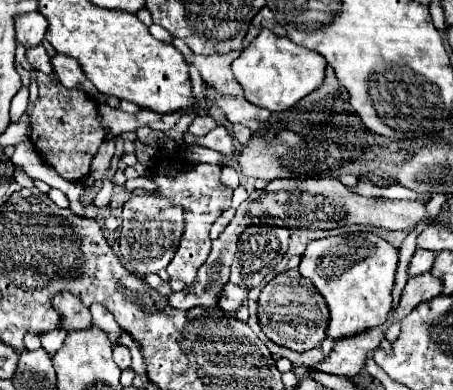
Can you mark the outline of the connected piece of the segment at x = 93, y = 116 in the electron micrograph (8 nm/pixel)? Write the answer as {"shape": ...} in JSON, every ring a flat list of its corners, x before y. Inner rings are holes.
{"shape":[[34,71,40,92,30,119,30,139,40,157,46,159,62,179,80,181,90,173,90,161,106,137,104,127,98,123,96,103,86,93,80,93,80,89,66,89,54,73,42,77,41,72]]}

